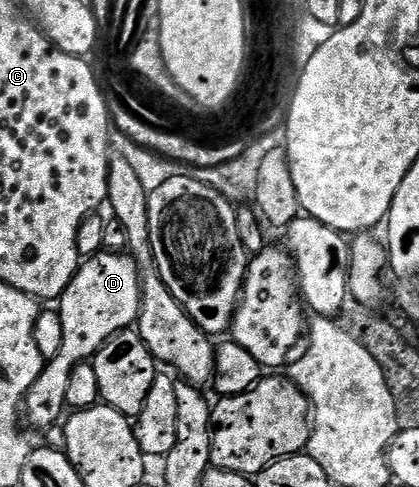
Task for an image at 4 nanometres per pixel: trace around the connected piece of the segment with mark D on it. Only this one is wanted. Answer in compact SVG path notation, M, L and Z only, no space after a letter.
M104 251L80 264L69 287L57 301L61 327L65 327L65 340L61 342L61 351L57 351L55 358L44 364L37 383L29 387L25 402L26 424L28 421L35 429L51 429L64 420L63 409L68 408L69 375L73 375L79 365L90 362L110 337L132 328L138 322L140 307L139 268L126 252Z

